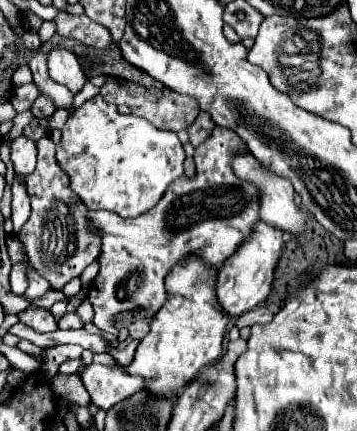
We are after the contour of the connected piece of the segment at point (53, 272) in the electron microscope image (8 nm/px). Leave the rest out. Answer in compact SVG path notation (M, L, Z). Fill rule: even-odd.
M51 137L37 141L37 169L25 177L27 193L31 197L31 217L21 229L21 243L29 257L31 267L51 281L53 291L61 291L73 277L91 265L99 255L99 235L87 229L87 207L69 189L69 179L55 159L55 143Z

